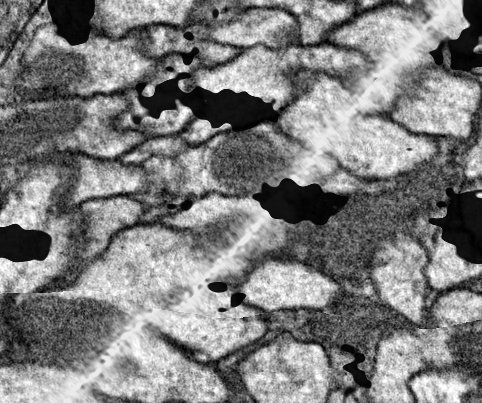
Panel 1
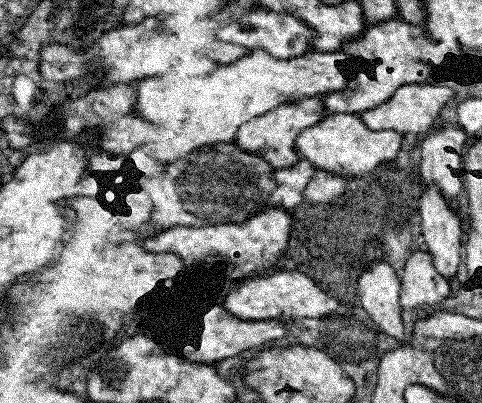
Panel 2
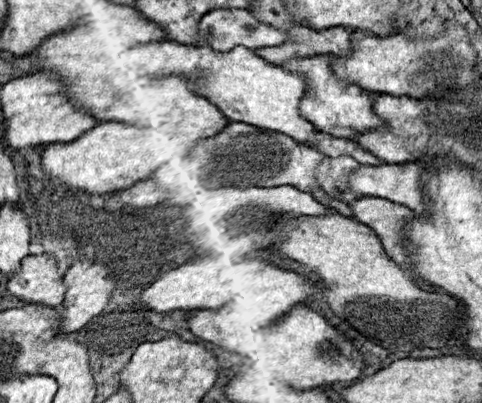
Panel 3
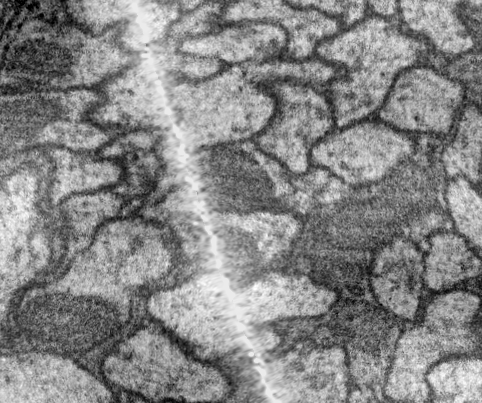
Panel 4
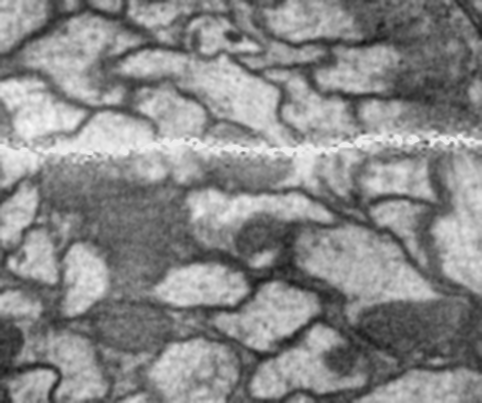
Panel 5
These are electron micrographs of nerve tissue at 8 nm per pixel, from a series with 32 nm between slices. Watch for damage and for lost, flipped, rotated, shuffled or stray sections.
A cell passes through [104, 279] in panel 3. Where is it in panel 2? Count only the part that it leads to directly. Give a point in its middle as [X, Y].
[378, 290]

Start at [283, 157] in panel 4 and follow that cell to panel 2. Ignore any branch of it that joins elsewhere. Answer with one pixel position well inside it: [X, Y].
[274, 132]

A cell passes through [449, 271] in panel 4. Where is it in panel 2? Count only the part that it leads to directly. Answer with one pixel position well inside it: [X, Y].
[421, 285]

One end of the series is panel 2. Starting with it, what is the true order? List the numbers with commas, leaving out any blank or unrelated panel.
2, 5, 3, 1, 4

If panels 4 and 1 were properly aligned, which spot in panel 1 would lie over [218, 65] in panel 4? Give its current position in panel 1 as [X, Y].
[230, 51]

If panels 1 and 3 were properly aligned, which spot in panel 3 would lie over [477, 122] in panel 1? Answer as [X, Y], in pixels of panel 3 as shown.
[4, 128]

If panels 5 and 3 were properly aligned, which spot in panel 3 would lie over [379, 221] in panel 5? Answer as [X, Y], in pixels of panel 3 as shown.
[359, 216]

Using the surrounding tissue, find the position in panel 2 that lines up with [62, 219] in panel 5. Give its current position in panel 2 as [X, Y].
[399, 238]

